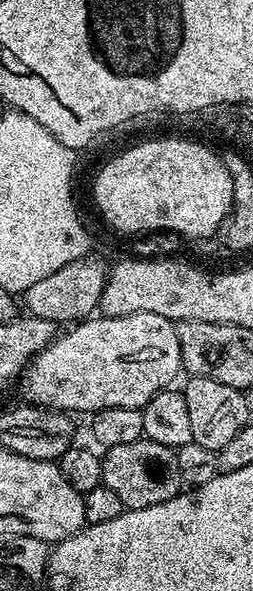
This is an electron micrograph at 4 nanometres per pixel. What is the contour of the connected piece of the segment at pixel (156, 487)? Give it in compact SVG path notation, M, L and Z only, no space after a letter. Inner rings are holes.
M142 437L134 444L118 444L115 448L104 450L100 463L103 486L112 489L122 499L124 507L130 510L162 504L185 489L175 449L166 444L151 442L149 438Z

